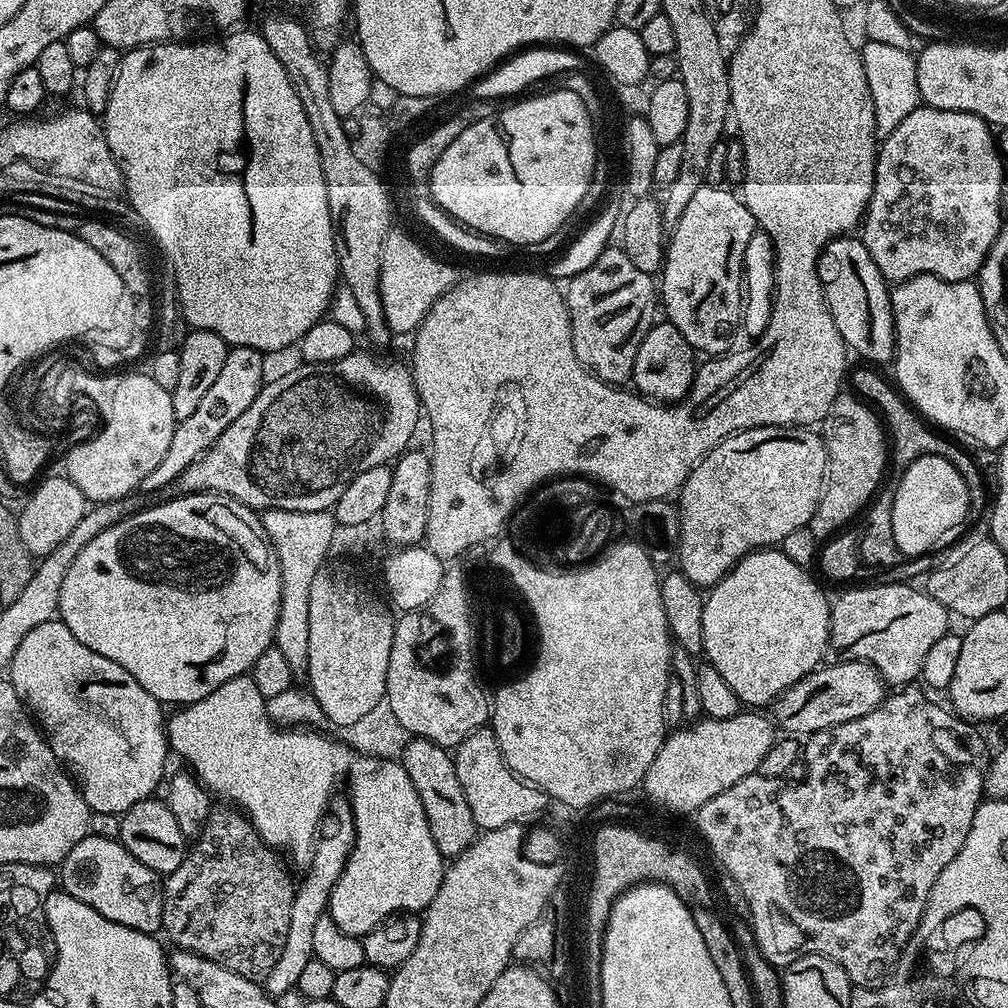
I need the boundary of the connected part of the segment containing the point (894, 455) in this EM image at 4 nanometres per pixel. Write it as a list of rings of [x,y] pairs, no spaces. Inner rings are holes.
[[[864,367],[866,368],[858,369],[853,376],[851,373],[850,384],[852,380],[853,386],[857,388],[853,389],[855,389],[865,401],[875,405],[882,413],[883,419],[886,421],[886,432],[890,437],[891,467],[894,466],[896,467],[896,470],[900,470],[907,465],[913,464],[914,461],[923,456],[945,456],[945,458],[960,471],[962,478],[970,482],[970,496],[974,501],[975,507],[977,504],[978,507],[985,507],[984,509],[987,509],[990,504],[990,488],[989,485],[988,488],[984,485],[984,476],[980,473],[979,466],[972,461],[971,454],[963,452],[963,450],[956,445],[959,443],[957,443],[955,439],[949,438],[947,435],[941,434],[939,431],[929,427],[929,425],[913,411],[908,401],[904,399],[903,395],[901,395],[891,383],[888,385],[878,373],[871,372],[871,367]]]

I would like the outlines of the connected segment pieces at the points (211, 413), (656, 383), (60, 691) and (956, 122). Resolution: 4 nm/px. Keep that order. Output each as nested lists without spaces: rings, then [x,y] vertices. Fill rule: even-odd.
[[[250,346],[229,347],[226,354],[226,363],[218,373],[218,378],[210,385],[210,390],[202,398],[202,402],[190,413],[190,418],[182,418],[176,421],[174,438],[170,438],[170,447],[166,450],[162,462],[142,478],[139,491],[160,492],[167,484],[175,485],[180,479],[180,475],[188,469],[196,460],[200,459],[205,452],[209,452],[222,438],[226,426],[230,422],[237,420],[241,414],[246,414],[246,409],[250,407],[250,402],[258,398],[261,388],[266,383],[264,376],[265,353],[254,350]]]
[[[656,322],[642,338],[638,346],[638,354],[634,354],[631,383],[636,384],[635,391],[639,395],[653,402],[675,404],[690,390],[696,377],[697,367],[698,353],[690,346],[690,342],[686,342],[686,338],[682,338],[678,326],[667,322]]]
[[[57,618],[42,622],[42,626],[34,626],[34,630],[30,630],[30,634],[26,634],[26,638],[22,638],[18,650],[14,650],[14,658],[10,665],[10,679],[14,690],[20,695],[20,701],[34,717],[40,731],[44,733],[48,745],[52,747],[61,764],[65,765],[67,771],[74,777],[82,798],[88,803],[92,812],[120,816],[126,810],[130,810],[130,806],[149,799],[155,793],[152,791],[159,786],[160,779],[164,776],[164,767],[168,764],[168,756],[170,757],[166,733],[166,712],[160,701],[155,700],[150,694],[150,690],[142,690],[142,686],[138,686],[134,674],[130,674],[122,666],[118,666],[118,662],[110,662],[110,658],[102,658],[102,654],[94,654],[94,650],[90,650],[90,646],[82,646],[82,642],[78,642],[78,638],[74,638],[74,634],[70,634],[64,621]]]
[[[921,106],[914,110],[914,114],[902,118],[902,123],[895,128],[894,134],[883,137],[879,141],[876,154],[874,190],[870,194],[870,202],[864,212],[862,239],[866,250],[869,251],[875,265],[878,266],[878,270],[881,271],[886,281],[899,282],[915,276],[937,276],[943,280],[972,280],[979,273],[981,266],[984,265],[986,254],[990,250],[990,246],[994,246],[1002,227],[1000,203],[1002,202],[1002,190],[1006,187],[1006,180],[1004,180],[1006,160],[1005,157],[1000,155],[997,137],[994,132],[992,136],[992,132],[993,129],[985,120],[969,112],[938,110],[937,108]]]

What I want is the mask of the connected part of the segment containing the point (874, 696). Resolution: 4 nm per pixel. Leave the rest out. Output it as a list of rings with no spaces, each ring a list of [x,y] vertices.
[[[847,660],[823,665],[806,678],[788,688],[773,701],[773,721],[783,732],[792,736],[809,736],[830,726],[854,721],[876,709],[887,695],[883,677],[872,664],[864,660]]]

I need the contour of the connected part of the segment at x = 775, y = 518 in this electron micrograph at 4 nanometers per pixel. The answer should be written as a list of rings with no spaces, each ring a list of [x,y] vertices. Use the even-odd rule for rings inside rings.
[[[762,426],[761,428],[742,430],[741,432],[735,432],[733,436],[727,436],[722,443],[714,446],[714,450],[710,450],[710,454],[706,454],[706,458],[702,458],[702,462],[698,462],[698,466],[694,466],[694,470],[686,478],[684,485],[680,487],[678,493],[678,511],[680,513],[679,571],[683,572],[686,578],[690,578],[690,582],[694,582],[697,588],[711,590],[749,552],[783,545],[786,534],[790,534],[793,530],[799,528],[807,528],[809,522],[812,521],[812,515],[820,501],[820,493],[824,491],[824,474],[827,471],[828,455],[824,449],[824,437],[819,431],[813,430],[811,427]]]

